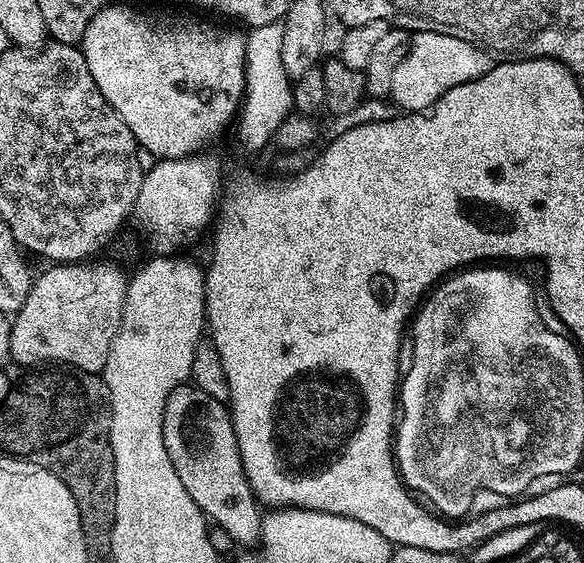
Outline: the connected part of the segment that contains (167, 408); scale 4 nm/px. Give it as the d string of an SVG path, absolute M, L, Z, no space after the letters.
M178 383L163 407L163 443L175 475L179 475L187 495L195 499L206 518L231 540L245 545L241 547L256 546L261 539L263 516L257 511L259 503L241 470L233 419L226 402L207 395L198 385Z

